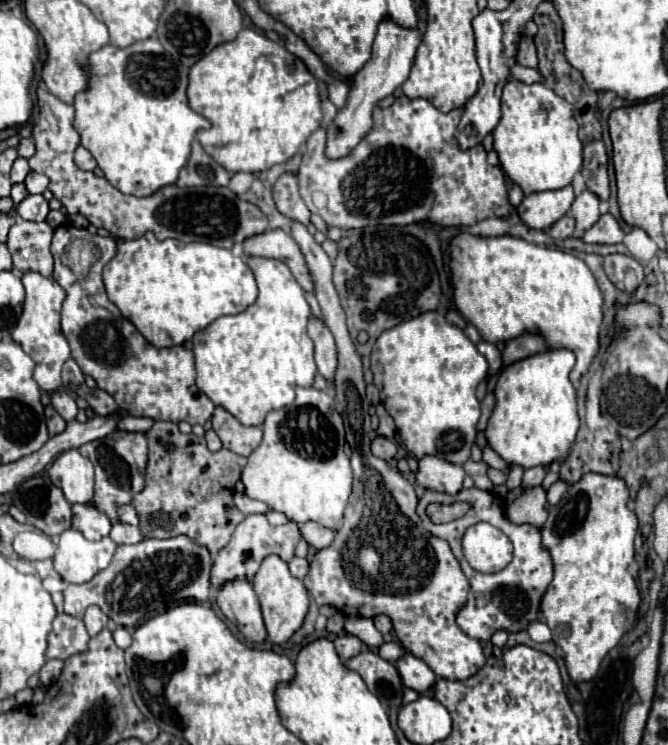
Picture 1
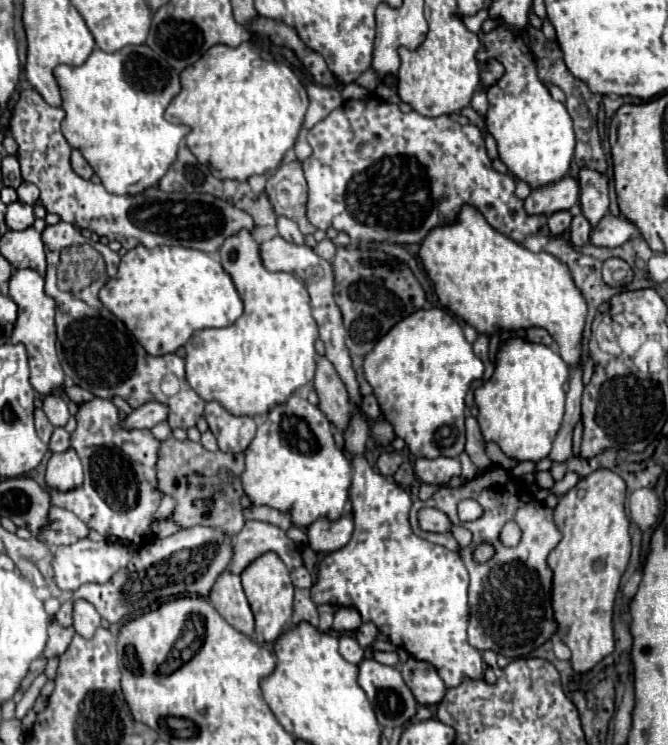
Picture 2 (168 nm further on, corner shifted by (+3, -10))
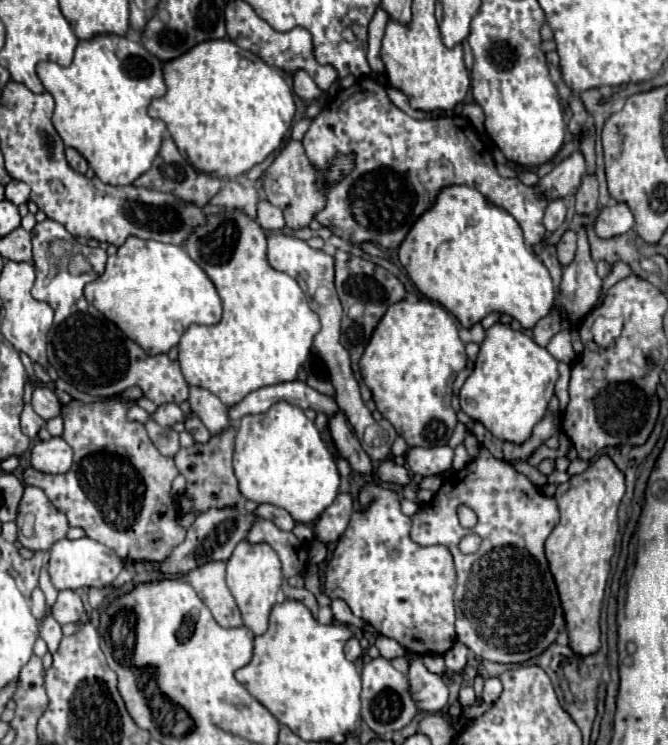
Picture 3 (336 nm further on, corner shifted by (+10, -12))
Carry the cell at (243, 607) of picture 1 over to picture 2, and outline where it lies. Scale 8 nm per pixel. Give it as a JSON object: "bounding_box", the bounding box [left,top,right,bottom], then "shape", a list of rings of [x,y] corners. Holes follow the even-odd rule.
{"bounding_box":[208,570,254,636],"shape":[[[228,570],[224,574],[220,574],[208,600],[232,628],[236,628],[238,632],[242,632],[246,636],[254,634],[254,616],[252,616],[246,596],[244,596],[240,576],[232,574]]]}

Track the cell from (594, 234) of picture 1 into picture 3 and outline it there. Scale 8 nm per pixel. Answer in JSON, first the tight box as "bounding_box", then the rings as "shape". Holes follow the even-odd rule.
{"bounding_box":[595,202,635,238],"shape":[[[613,202],[611,206],[605,206],[599,212],[595,230],[601,238],[609,238],[609,236],[619,236],[619,234],[629,232],[633,224],[635,220],[629,206],[625,202]]]}

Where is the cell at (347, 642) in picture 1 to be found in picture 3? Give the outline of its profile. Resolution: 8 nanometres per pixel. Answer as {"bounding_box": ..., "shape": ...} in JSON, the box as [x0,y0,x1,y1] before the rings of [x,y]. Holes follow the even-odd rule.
{"bounding_box":[345,638,363,662],"shape":[[[351,638],[351,640],[345,644],[345,656],[347,656],[347,660],[355,662],[361,654],[363,654],[363,650],[361,650],[361,646],[359,646],[359,640],[357,640],[357,638]]]}

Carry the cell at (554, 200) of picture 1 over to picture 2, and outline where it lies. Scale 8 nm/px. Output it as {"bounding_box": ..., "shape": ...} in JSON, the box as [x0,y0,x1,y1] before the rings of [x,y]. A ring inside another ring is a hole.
{"bounding_box":[524,176,578,216],"shape":[[[566,176],[556,186],[548,186],[548,190],[532,190],[524,200],[524,210],[528,216],[550,216],[560,210],[570,210],[578,202],[578,196],[578,182]]]}

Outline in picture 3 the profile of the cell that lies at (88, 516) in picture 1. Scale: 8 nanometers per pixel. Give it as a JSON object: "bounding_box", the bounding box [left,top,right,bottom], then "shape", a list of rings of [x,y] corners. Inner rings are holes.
{"bounding_box":[17,486,69,550],"shape":[[[25,486],[23,498],[19,502],[19,514],[17,514],[17,526],[19,518],[31,514],[35,518],[33,522],[33,534],[23,536],[19,534],[19,542],[29,550],[49,550],[57,540],[65,538],[69,524],[61,510],[57,510],[51,500],[45,496],[45,492],[37,486]]]}

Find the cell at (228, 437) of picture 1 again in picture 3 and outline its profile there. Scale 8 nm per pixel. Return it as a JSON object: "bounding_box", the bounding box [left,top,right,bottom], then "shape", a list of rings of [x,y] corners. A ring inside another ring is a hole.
{"bounding_box":[189,388,231,434],"shape":[[[189,388],[189,404],[191,410],[197,412],[201,422],[209,428],[211,434],[217,434],[231,426],[231,420],[227,416],[227,406],[209,390],[205,388]]]}

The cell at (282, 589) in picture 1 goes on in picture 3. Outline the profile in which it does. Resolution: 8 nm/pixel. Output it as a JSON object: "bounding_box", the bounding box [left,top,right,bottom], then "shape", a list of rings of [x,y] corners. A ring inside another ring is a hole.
{"bounding_box":[225,540,283,634],"shape":[[[241,540],[225,564],[227,564],[227,586],[229,586],[237,606],[241,610],[243,624],[253,634],[263,634],[267,628],[271,606],[277,602],[277,592],[279,592],[281,580],[283,580],[279,556],[265,542],[263,544],[251,544],[247,540]]]}

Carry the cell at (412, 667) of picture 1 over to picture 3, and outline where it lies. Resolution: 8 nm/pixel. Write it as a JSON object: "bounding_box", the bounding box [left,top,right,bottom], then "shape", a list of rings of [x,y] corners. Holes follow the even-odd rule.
{"bounding_box":[407,658,449,712],"shape":[[[421,658],[413,660],[407,676],[409,676],[413,700],[419,710],[439,712],[447,706],[447,698],[449,698],[447,684],[437,674],[431,674]]]}

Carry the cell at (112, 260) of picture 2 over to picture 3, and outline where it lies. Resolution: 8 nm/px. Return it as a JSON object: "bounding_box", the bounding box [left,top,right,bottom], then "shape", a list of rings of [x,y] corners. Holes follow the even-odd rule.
{"bounding_box":[31,220,189,404],"shape":[[[43,220],[37,222],[31,230],[33,240],[33,266],[37,272],[37,280],[33,286],[33,298],[47,302],[55,310],[55,322],[49,330],[49,342],[47,342],[47,358],[49,364],[57,370],[59,378],[67,384],[75,386],[79,392],[91,394],[91,396],[113,396],[119,394],[131,386],[143,388],[145,398],[149,398],[155,404],[167,404],[175,402],[181,404],[189,398],[189,386],[183,380],[183,374],[179,370],[179,362],[171,360],[167,354],[149,356],[145,354],[133,340],[129,340],[113,322],[103,318],[103,314],[91,306],[85,296],[83,288],[85,284],[93,282],[103,270],[107,252],[99,246],[83,246],[81,252],[91,264],[91,274],[57,274],[49,284],[45,284],[45,276],[49,272],[49,244],[55,238],[71,238],[71,234],[65,230],[65,226]]]}

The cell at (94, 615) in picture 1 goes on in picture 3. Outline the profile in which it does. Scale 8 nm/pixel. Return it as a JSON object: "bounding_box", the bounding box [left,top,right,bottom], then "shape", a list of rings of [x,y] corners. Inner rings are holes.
{"bounding_box":[51,590,83,624],"shape":[[[59,590],[59,596],[57,596],[55,604],[51,606],[51,616],[59,624],[69,624],[69,622],[81,620],[81,614],[83,614],[83,602],[77,596],[77,592]]]}

